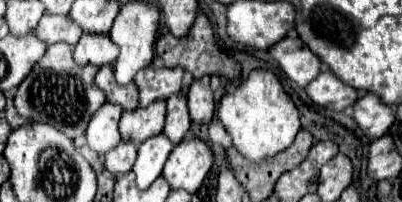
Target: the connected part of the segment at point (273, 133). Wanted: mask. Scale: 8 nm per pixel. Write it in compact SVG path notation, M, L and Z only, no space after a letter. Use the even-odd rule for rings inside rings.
M253 69L233 93L225 93L219 101L217 117L223 121L233 145L249 161L261 161L281 153L293 143L297 131L301 129L299 109L289 93L285 93L277 75L267 69Z

